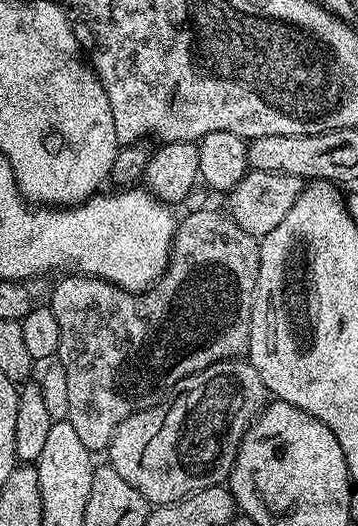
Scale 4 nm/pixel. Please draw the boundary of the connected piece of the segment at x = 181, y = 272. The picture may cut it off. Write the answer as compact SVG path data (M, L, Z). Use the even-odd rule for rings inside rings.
M193 210L186 218L182 217L177 224L177 231L173 237L173 250L169 253L169 266L165 274L155 285L150 286L143 294L133 294L129 290L119 288L115 284L105 282L102 278L88 276L65 276L61 283L53 290L53 295L47 298L47 305L55 312L55 320L59 324L59 348L57 358L61 362L61 370L65 373L65 406L69 409L67 421L75 433L79 436L83 448L90 452L108 451L111 440L123 424L137 411L146 409L158 401L162 396L168 395L173 386L192 374L198 374L203 368L207 368L216 362L237 360L249 349L249 333L251 332L251 308L255 296L255 284L259 276L259 252L261 247L258 239L252 238L243 228L235 224L235 220L228 213L217 210Z

